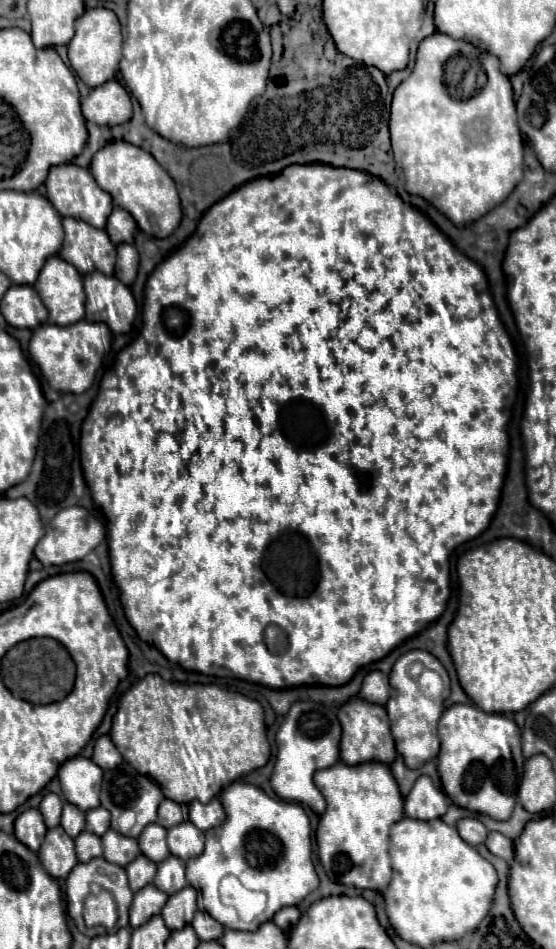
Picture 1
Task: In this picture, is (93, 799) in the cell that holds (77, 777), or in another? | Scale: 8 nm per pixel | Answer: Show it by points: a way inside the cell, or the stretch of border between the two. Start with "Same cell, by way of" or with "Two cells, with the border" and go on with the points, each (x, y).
Same cell, by way of (86, 788)

